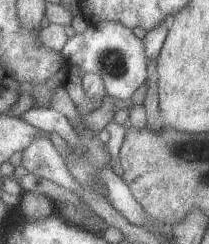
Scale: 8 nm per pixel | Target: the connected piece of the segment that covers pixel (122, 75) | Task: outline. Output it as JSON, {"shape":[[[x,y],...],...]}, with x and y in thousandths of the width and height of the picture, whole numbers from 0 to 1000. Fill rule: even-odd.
{"shape":[[[560,90],[435,94],[407,131],[325,156],[292,205],[330,266],[383,270],[402,299],[459,299],[488,316],[522,393],[632,414],[641,381],[703,332],[708,242],[675,160],[632,123]]]}

